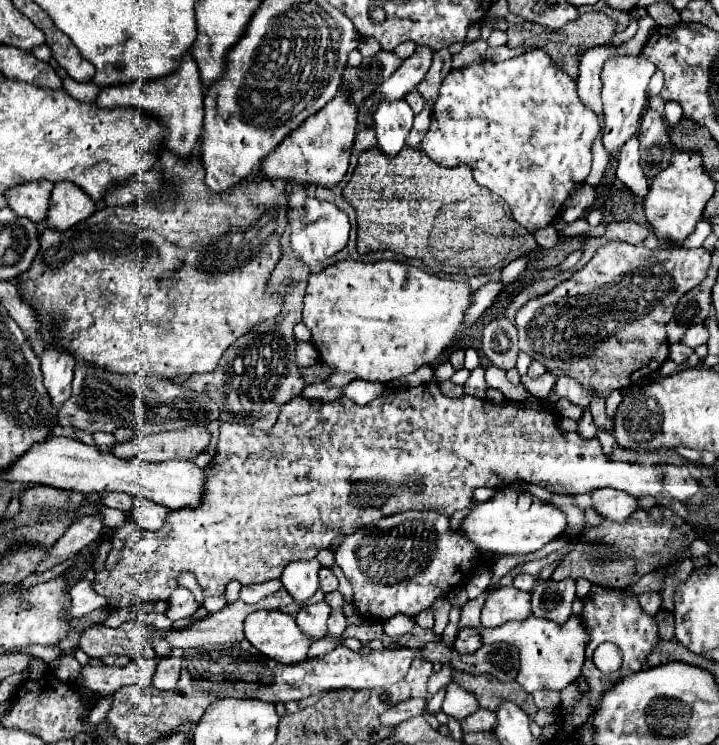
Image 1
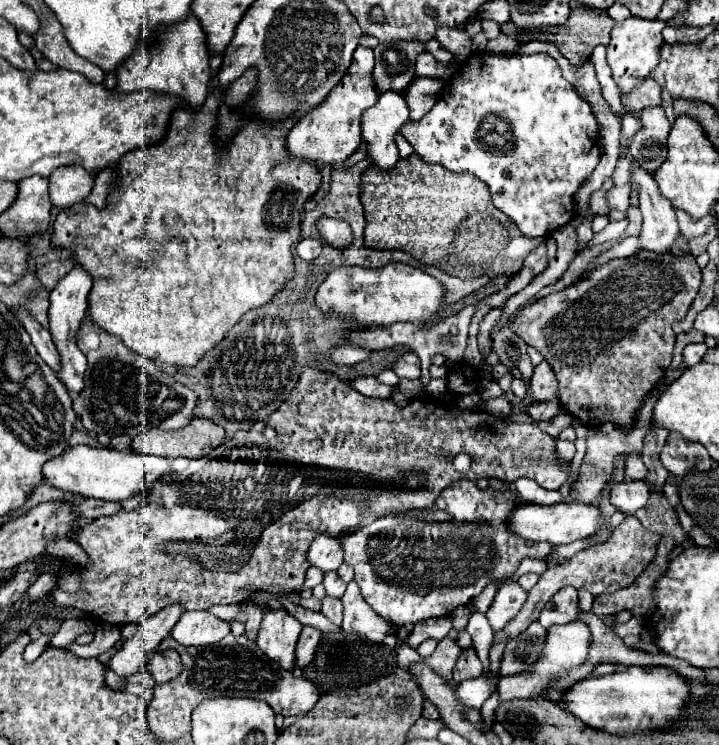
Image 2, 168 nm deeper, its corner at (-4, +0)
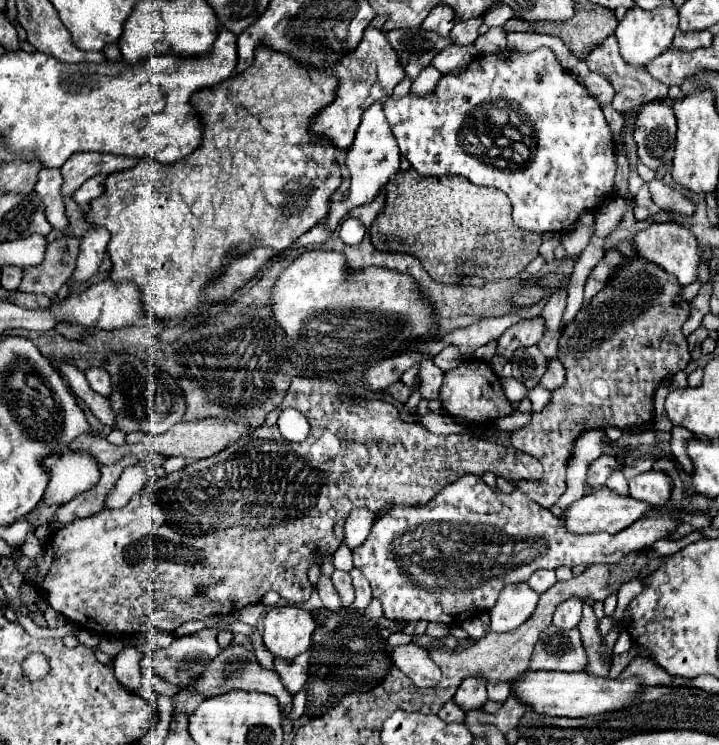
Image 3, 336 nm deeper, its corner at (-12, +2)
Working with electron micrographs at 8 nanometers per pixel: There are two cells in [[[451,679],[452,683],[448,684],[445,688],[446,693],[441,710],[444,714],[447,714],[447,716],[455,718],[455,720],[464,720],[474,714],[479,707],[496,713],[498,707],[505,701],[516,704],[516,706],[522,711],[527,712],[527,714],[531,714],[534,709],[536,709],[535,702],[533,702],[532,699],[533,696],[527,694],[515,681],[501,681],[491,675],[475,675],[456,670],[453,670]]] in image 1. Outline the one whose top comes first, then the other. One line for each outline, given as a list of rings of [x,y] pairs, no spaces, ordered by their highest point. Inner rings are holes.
[[[453,670],[452,682],[459,684],[471,695],[476,696],[480,708],[497,711],[505,701],[516,704],[522,711],[531,714],[535,707],[533,696],[527,694],[515,681],[497,680],[495,676],[471,674]]]
[[[450,683],[445,688],[445,698],[441,706],[442,712],[461,721],[474,714],[479,708],[476,696],[461,688],[459,684]]]

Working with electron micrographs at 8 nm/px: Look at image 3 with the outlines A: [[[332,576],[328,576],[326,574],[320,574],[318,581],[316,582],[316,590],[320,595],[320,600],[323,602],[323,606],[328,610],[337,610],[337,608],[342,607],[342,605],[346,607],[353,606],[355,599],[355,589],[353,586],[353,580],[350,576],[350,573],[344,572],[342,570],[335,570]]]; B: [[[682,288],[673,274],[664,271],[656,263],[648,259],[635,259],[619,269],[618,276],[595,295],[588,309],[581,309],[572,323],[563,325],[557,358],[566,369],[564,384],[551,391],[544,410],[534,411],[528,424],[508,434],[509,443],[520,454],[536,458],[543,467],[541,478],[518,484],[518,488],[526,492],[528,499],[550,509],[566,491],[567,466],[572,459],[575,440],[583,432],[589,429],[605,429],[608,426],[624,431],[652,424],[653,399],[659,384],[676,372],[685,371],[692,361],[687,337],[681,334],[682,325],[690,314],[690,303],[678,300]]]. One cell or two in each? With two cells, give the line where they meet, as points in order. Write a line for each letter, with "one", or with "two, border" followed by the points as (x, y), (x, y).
A: two, border (331, 577), (332, 585), (342, 604)
B: one

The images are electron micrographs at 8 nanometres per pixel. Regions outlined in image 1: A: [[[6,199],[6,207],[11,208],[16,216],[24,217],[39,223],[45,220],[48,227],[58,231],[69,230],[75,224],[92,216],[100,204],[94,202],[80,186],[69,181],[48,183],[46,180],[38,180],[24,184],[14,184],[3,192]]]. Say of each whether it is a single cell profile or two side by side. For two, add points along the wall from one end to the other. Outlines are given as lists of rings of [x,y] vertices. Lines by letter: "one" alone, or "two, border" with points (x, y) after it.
A: two, border (53, 183), (49, 194), (45, 219)

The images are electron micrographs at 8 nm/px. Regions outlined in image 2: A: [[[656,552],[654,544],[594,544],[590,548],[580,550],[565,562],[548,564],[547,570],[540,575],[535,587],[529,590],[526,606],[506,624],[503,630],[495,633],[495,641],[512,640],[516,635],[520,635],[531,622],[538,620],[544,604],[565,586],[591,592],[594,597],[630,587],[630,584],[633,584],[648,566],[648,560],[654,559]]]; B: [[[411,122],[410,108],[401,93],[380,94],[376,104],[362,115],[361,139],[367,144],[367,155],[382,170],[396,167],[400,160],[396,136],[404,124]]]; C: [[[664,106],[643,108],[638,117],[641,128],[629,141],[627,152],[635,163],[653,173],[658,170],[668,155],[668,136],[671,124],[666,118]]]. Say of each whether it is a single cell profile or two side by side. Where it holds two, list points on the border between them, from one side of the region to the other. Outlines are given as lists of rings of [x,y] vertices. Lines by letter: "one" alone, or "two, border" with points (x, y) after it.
A: one
B: one
C: one

